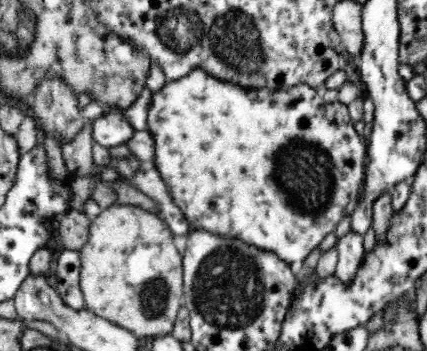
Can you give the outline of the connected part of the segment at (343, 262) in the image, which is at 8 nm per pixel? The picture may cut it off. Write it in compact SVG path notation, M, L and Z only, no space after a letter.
M349 230L346 235L337 241L335 247L338 251L338 261L335 272L336 277L346 285L350 285L356 277L356 271L363 259L363 236Z

